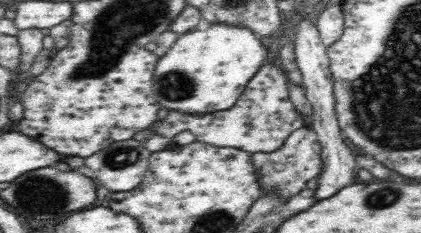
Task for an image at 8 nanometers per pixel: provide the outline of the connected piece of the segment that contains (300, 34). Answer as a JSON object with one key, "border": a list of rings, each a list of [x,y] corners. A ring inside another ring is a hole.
{"border":[[[302,18],[294,29],[293,41],[294,52],[298,68],[303,78],[303,89],[308,100],[312,103],[312,130],[317,134],[320,146],[322,147],[322,172],[318,174],[316,182],[316,198],[324,200],[334,196],[340,188],[348,186],[352,182],[354,172],[358,170],[355,156],[350,146],[346,143],[342,134],[337,112],[335,111],[334,85],[330,70],[330,59],[327,55],[327,46],[319,37],[317,26],[310,18]]]}

